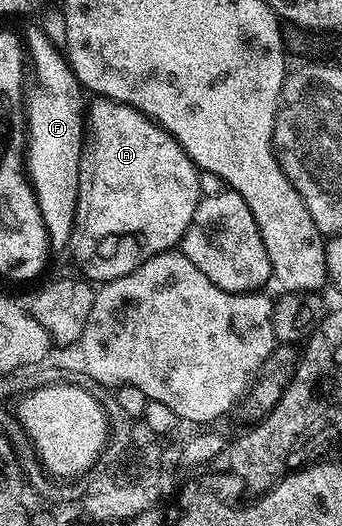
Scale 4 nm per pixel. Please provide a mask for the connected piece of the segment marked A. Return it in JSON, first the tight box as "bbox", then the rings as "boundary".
{"bbox":[68,97,199,284],"boundary":[[[101,97],[89,101],[88,145],[82,149],[74,231],[68,247],[74,250],[74,259],[83,271],[79,272],[87,280],[103,284],[132,273],[132,269],[144,261],[165,251],[173,251],[181,244],[192,221],[192,213],[198,208],[199,170],[168,132],[135,107]]]}

